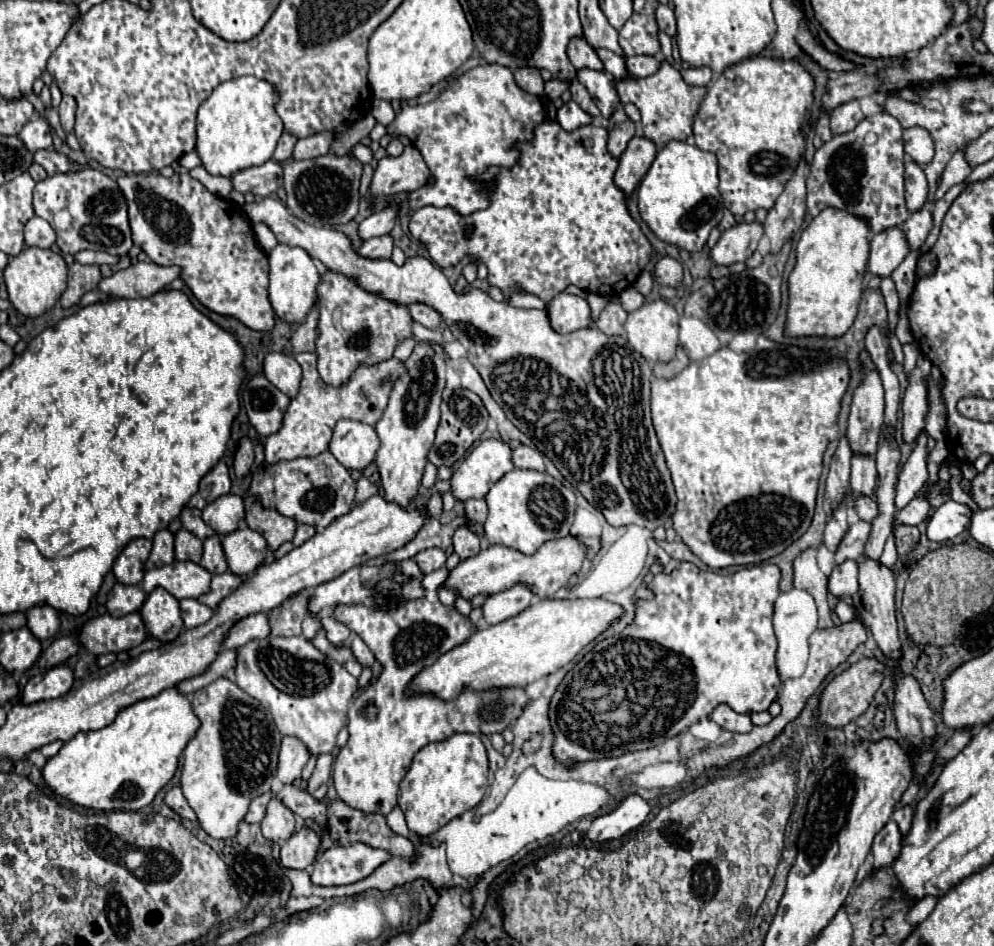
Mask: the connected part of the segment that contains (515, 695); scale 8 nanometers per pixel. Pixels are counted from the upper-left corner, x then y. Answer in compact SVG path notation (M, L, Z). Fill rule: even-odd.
M385 596L383 608L367 608L365 604L339 604L333 610L333 618L345 624L349 630L361 636L361 640L369 646L375 660L383 666L379 686L369 686L359 698L351 704L347 714L347 728L349 740L341 748L335 764L333 764L333 782L337 788L339 798L357 808L357 810L373 810L379 814L389 814L397 804L397 786L413 760L413 754L427 746L429 742L439 742L449 738L457 732L471 732L471 734L499 734L505 728L511 728L513 722L523 714L529 704L529 696L525 688L489 688L477 692L465 686L455 700L441 700L435 694L415 694L411 692L413 678L437 662L439 656L447 654L455 646L465 644L471 634L477 630L477 624L471 622L469 616L457 612L455 606L445 606L441 602L429 602L427 598L417 600L397 600L393 596Z

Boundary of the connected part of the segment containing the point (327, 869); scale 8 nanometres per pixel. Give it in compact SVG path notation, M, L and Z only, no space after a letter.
M365 844L333 846L315 860L311 882L317 886L343 886L367 878L377 866L389 860L391 854Z

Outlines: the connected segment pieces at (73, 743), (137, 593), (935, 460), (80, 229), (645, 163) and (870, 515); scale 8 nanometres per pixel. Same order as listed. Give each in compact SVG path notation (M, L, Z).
M167 688L161 694L139 700L133 706L121 710L113 724L95 730L95 732L79 732L71 740L63 744L57 756L49 758L43 768L43 778L47 786L71 800L73 804L95 808L95 810L141 810L153 802L157 792L167 786L167 782L175 776L179 768L179 758L189 744L191 738L195 738L201 722L193 712L191 702L187 696L183 696L177 688Z
M115 584L115 588L109 592L107 598L107 612L111 616L125 616L131 612L137 612L145 602L145 592L141 586L127 586L127 584Z
M943 440L937 442L937 446L927 454L927 470L929 470L929 482L939 482L937 478L937 470L941 466L941 462L949 456L949 450L947 450L947 444Z
M85 168L69 174L55 174L37 182L33 192L35 214L45 218L57 232L57 246L65 254L81 250L101 250L115 256L125 256L131 242L127 200L113 178L101 170Z
M635 136L629 142L627 150L619 158L619 168L615 172L615 186L623 190L625 198L631 198L631 194L635 192L635 188L651 168L655 154L657 154L657 148L653 146L653 142L649 142L643 136L641 138Z
M847 488L845 490L845 496L841 500L841 506L849 506L853 508L861 520L865 522L871 522L875 516L877 516L877 504L873 498L865 496L865 494L859 494L859 496L853 496L853 490Z

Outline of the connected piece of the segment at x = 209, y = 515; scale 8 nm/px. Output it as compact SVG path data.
M225 494L203 508L203 520L219 534L229 534L237 530L239 518L245 514L245 504L241 496Z

